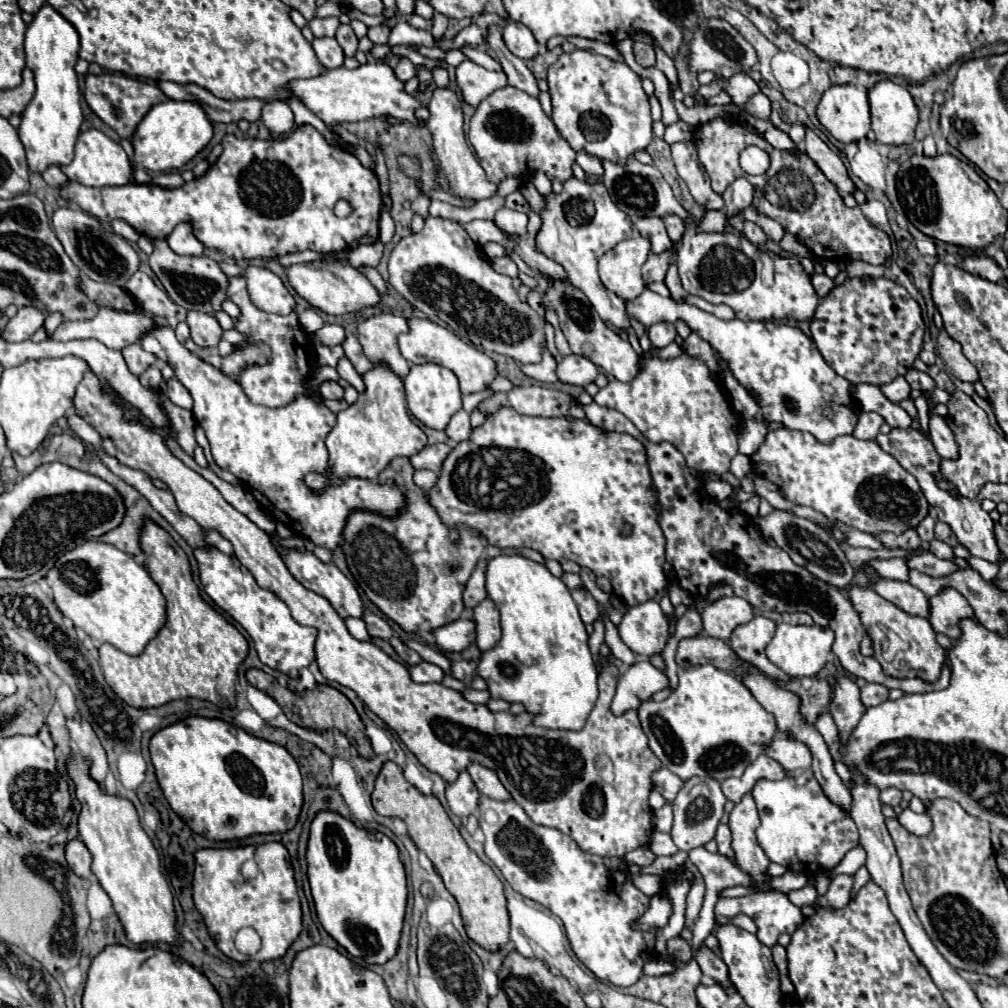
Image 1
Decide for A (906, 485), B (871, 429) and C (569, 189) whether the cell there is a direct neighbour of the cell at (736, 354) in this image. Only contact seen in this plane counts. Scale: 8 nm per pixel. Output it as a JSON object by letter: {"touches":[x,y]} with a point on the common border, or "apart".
{"A":{"touches":[815,437]},"B":{"touches":[857,422]},"C":{"touches":[627,311]}}

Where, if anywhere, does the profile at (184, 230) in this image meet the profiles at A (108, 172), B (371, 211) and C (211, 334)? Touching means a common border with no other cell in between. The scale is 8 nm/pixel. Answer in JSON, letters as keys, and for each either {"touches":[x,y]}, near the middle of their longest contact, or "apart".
{"A":"apart","B":{"touches":[192,229]},"C":"apart"}

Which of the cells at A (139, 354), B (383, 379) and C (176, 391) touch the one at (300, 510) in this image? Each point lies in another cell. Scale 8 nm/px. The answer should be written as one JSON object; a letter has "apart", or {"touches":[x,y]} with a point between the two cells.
{"A":{"touches":[149,351]},"B":{"touches":[327,449]},"C":{"touches":[186,389]}}

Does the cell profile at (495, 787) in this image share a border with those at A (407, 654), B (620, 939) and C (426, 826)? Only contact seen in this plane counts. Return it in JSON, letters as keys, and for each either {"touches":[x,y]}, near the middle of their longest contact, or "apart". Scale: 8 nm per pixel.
{"A":"apart","B":{"touches":[494,798]},"C":"apart"}

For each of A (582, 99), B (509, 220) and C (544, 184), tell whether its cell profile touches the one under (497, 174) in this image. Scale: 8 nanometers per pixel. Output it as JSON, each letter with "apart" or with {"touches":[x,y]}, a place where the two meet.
{"A":{"touches":[561,135]},"B":"apart","C":{"touches":[543,172]}}

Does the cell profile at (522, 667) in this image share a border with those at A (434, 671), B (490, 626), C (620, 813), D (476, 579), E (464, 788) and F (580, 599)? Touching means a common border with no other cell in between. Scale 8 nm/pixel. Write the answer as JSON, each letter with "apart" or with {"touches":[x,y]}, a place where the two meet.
{"A":"apart","B":{"touches":[500,623]},"C":{"touches":[587,715]},"D":{"touches":[484,577]},"E":"apart","F":{"touches":[576,607]}}

